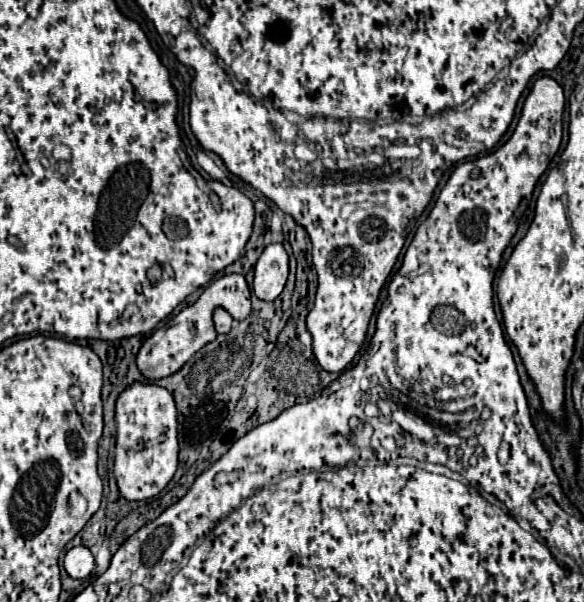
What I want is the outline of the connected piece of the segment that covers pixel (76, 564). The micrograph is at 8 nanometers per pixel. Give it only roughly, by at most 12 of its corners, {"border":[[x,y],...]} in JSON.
{"border":[[87,547],[65,555],[65,571],[73,579],[87,579],[95,559]]}

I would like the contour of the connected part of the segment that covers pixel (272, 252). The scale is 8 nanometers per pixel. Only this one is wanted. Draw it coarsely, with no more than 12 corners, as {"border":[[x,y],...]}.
{"border":[[267,245],[255,265],[253,293],[275,301],[287,281],[283,245]]}

